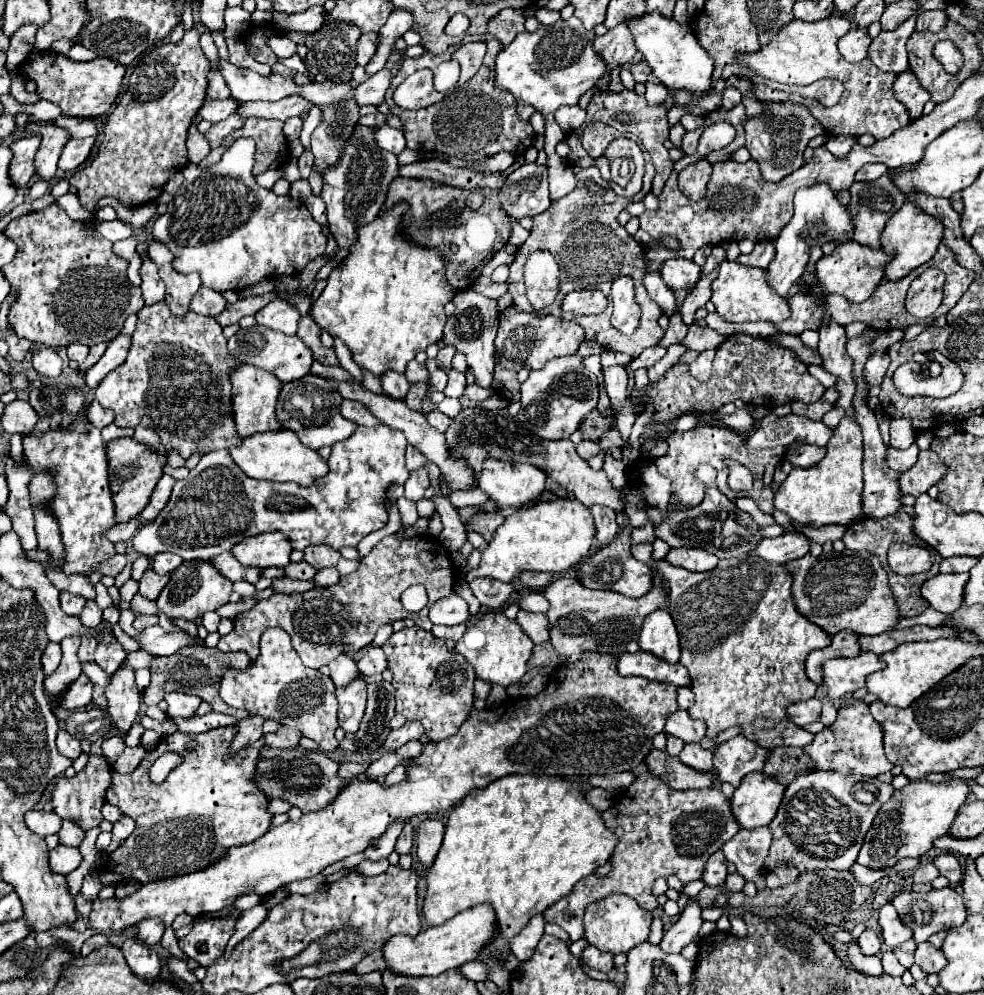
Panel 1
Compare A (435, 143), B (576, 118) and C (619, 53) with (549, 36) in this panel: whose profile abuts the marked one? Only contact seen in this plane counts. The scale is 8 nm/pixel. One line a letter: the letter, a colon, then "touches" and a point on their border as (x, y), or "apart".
A: touches (495, 76)
B: touches (567, 105)
C: touches (602, 58)

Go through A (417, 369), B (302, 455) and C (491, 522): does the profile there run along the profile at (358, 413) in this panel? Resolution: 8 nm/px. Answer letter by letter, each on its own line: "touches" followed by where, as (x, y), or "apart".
A: apart
B: apart
C: apart

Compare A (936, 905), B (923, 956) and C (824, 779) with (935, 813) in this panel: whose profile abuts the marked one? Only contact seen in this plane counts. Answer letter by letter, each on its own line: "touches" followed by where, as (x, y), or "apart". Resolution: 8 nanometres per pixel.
A: apart
B: apart
C: touches (871, 824)

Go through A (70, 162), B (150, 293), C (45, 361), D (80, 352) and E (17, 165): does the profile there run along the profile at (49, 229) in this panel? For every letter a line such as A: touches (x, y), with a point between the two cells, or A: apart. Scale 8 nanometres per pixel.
A: apart
B: touches (142, 294)
C: touches (46, 346)
D: touches (79, 343)
E: apart

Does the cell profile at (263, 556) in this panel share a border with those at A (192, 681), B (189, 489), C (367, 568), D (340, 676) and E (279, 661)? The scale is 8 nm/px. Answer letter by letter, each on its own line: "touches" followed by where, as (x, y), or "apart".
A: apart
B: touches (266, 532)
C: apart
D: apart
E: apart

